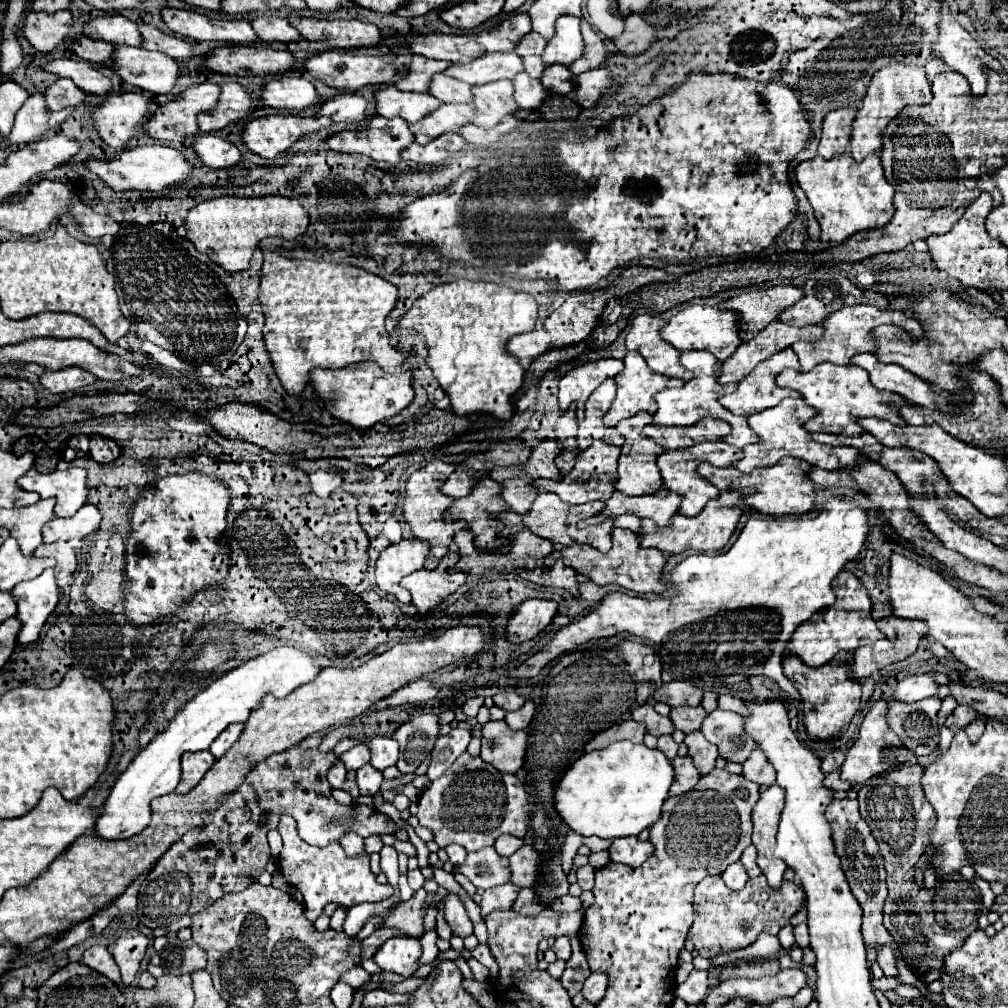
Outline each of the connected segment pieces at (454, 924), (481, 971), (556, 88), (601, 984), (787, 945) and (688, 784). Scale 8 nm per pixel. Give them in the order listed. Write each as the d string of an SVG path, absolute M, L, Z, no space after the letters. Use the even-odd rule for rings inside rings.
M448 895L446 899L444 899L444 903L446 903L446 907L444 907L444 917L446 917L446 921L448 921L448 925L452 927L452 935L458 935L458 937L468 937L468 935L472 935L474 933L474 929L472 929L472 921L470 921L470 917L466 915L466 909L464 909L464 905L462 905L462 901L456 897L456 895Z
M472 957L472 959L468 959L468 965L470 965L470 969L472 969L472 973L474 973L476 981L488 981L488 977L490 977L488 967L484 967L484 965L482 965L480 961L476 961L474 957Z
M564 65L546 67L546 77L542 77L540 81L548 93L568 95L568 93L576 91L576 83L572 81L572 71Z
M592 973L586 981L584 981L584 987L582 987L582 993L586 997L586 1001L590 1003L600 1003L600 999L604 997L606 993L606 973Z
M786 925L780 933L778 933L778 939L780 939L780 945L784 951L790 951L794 947L794 927L792 925Z
M688 755L686 757L676 757L672 761L672 767L676 771L676 781L670 787L670 795L682 795L682 793L692 791L694 785L698 783L698 779L700 779L700 773L694 767L692 759Z

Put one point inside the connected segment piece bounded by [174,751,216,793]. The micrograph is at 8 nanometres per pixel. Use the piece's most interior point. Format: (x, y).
(194, 765)

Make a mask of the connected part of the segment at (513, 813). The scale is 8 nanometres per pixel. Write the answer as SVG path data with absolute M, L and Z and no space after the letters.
M462 753L440 779L424 789L418 801L420 825L434 833L434 841L440 847L458 843L466 851L494 845L502 833L524 837L528 815L528 793L518 775L504 775L470 753Z

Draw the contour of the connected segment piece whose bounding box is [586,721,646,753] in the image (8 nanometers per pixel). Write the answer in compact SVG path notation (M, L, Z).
M624 721L620 725L614 725L614 727L602 731L598 737L594 737L594 741L590 741L586 745L586 753L594 751L594 749L602 749L602 747L614 743L614 741L620 741L620 739L628 739L632 743L642 743L644 733L646 733L646 727L642 723Z

